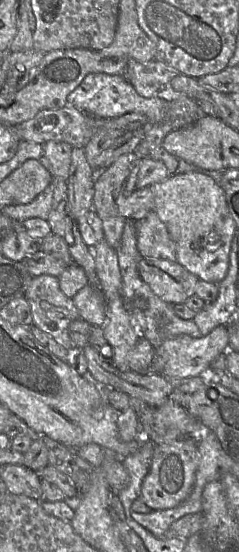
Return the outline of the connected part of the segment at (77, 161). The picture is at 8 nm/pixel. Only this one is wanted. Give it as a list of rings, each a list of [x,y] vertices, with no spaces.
[[[73,148],[69,175],[66,179],[69,212],[77,219],[93,209],[94,171],[89,165],[84,149]]]

